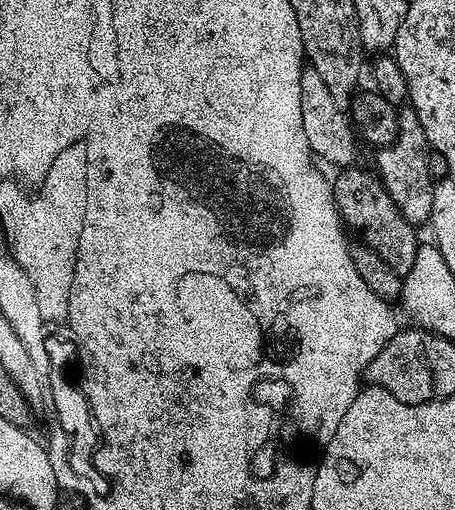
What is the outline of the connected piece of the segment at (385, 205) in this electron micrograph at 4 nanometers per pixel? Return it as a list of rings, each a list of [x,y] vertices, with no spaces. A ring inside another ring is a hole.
[[[355,164],[337,171],[338,179],[333,179],[334,203],[338,209],[338,217],[351,231],[359,234],[361,245],[372,248],[388,268],[392,268],[403,276],[410,273],[416,260],[416,252],[420,245],[419,231],[404,216],[400,216],[400,208],[392,204],[392,196],[384,188],[381,178],[373,169],[361,170]]]

